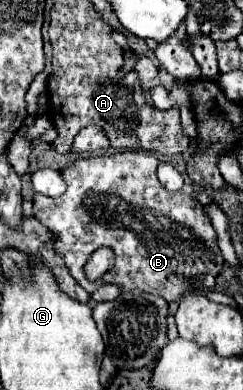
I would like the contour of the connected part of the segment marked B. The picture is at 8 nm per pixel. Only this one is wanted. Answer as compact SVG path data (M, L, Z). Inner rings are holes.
M117 152L103 154L91 158L79 158L61 170L61 176L67 184L63 196L35 196L35 218L53 234L55 252L65 260L65 266L77 278L77 282L93 294L105 284L117 286L121 292L147 292L165 298L167 302L175 302L187 292L209 292L215 288L215 278L223 270L223 256L217 246L217 234L203 212L203 204L183 192L169 192L157 180L157 164L159 160L153 154L143 152ZM109 246L115 250L115 266L101 280L87 280L83 266L87 258L99 248Z

